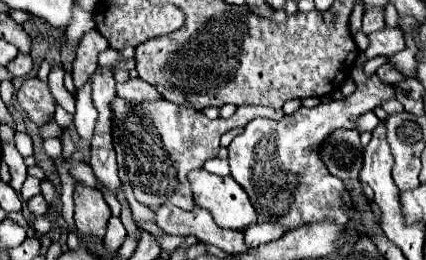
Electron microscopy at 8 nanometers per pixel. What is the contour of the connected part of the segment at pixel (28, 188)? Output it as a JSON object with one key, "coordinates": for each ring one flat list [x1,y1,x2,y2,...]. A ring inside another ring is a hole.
{"coordinates":[[27,177,25,183,23,183,23,187,21,187,21,199,23,199,23,201,29,201,31,197,39,195,39,193,41,193,39,185,41,185,39,179,35,179,35,177]]}

